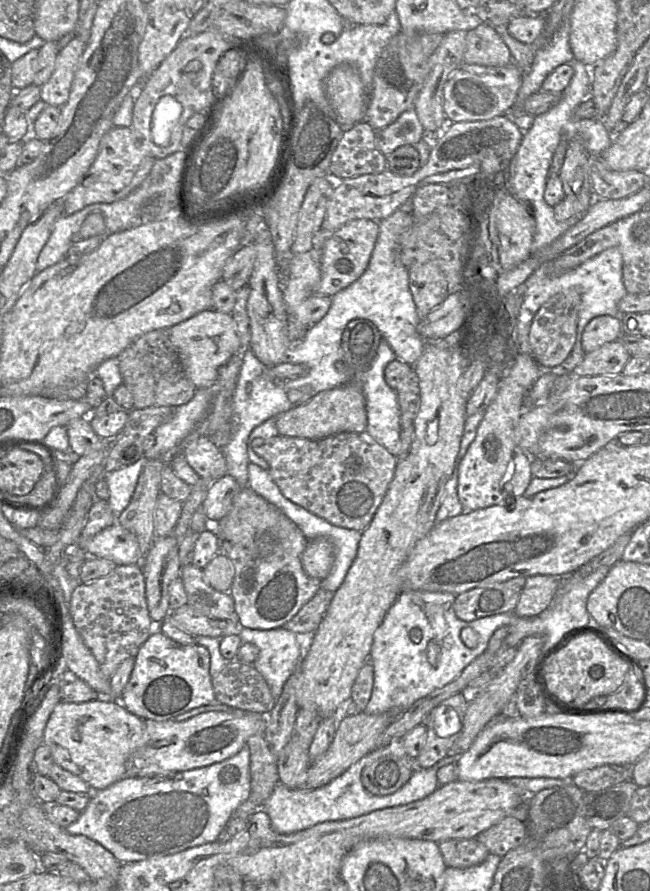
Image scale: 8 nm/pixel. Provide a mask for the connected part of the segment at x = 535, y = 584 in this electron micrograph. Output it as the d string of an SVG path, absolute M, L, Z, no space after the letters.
M554 576L527 577L514 614L518 617L532 617L544 611L551 604L560 583L561 579Z

